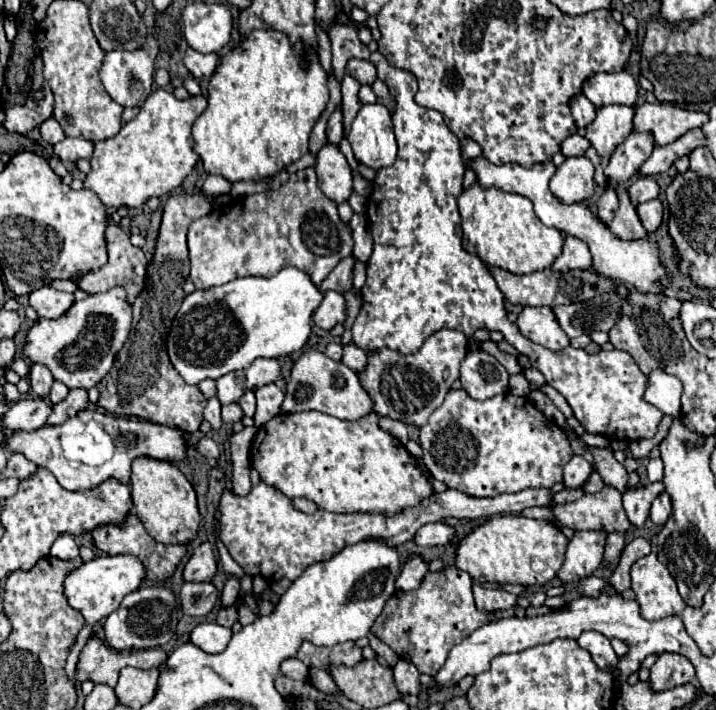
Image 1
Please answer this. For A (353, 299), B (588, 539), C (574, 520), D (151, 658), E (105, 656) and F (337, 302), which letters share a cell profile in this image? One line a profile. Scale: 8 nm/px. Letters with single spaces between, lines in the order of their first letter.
A
B
C
D E
F

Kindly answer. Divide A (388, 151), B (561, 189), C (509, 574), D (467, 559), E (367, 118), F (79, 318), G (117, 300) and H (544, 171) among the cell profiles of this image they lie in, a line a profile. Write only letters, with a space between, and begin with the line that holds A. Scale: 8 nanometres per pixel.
A E
B
C D
F G
H

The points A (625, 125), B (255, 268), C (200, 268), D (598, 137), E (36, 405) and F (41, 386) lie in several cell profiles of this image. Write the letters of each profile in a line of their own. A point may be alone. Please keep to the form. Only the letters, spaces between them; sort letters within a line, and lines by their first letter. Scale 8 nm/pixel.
A D
B C
E
F

